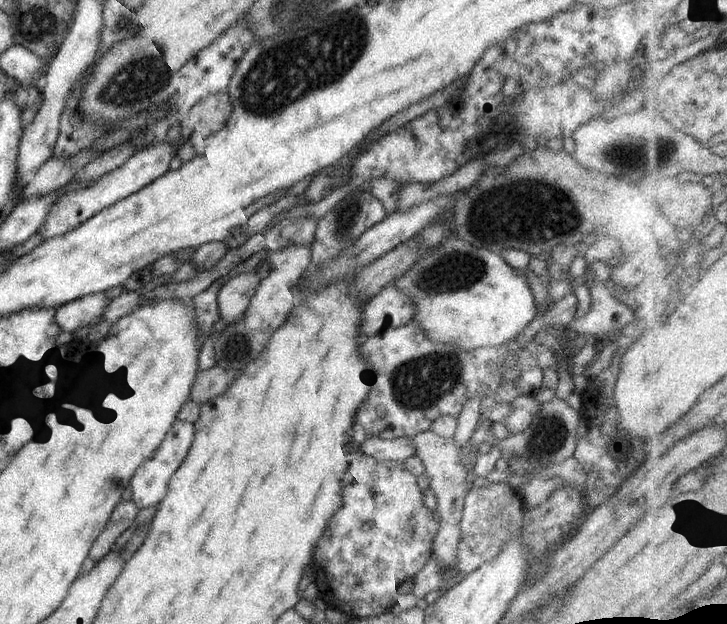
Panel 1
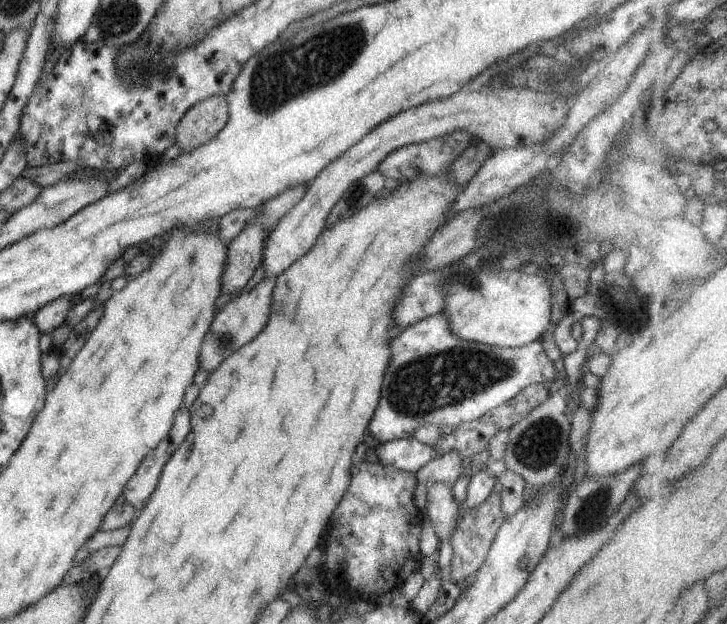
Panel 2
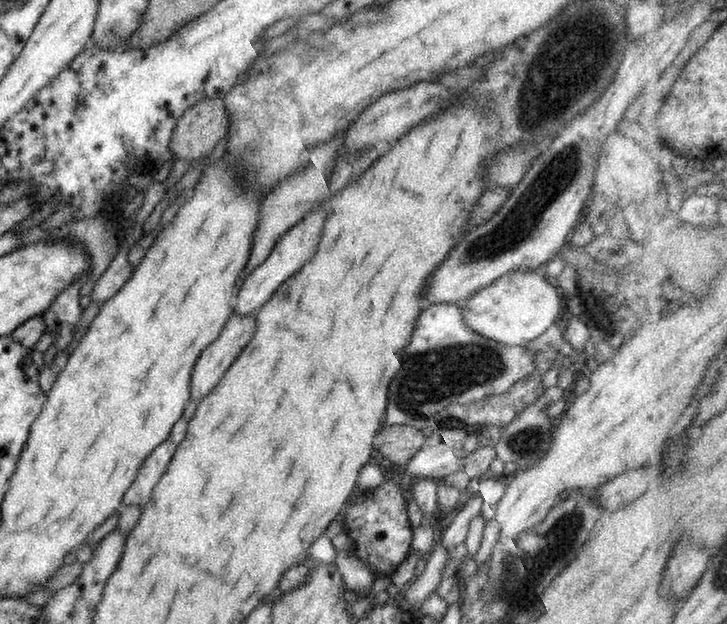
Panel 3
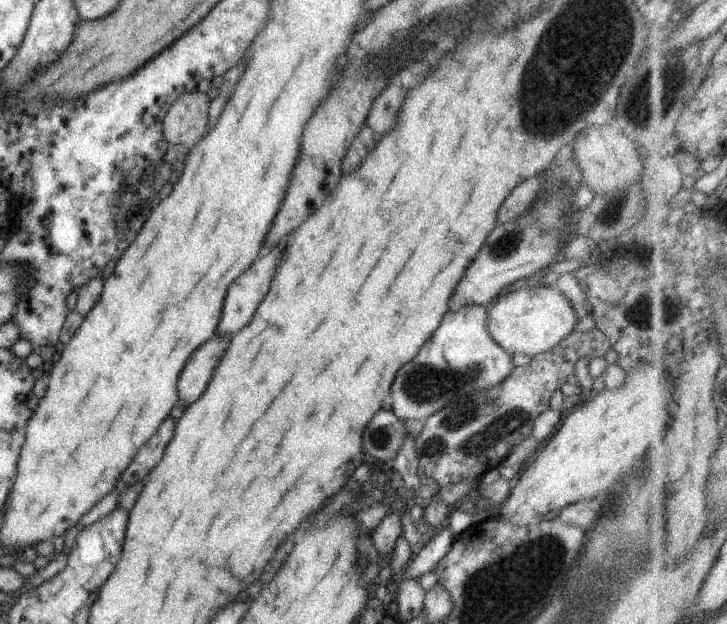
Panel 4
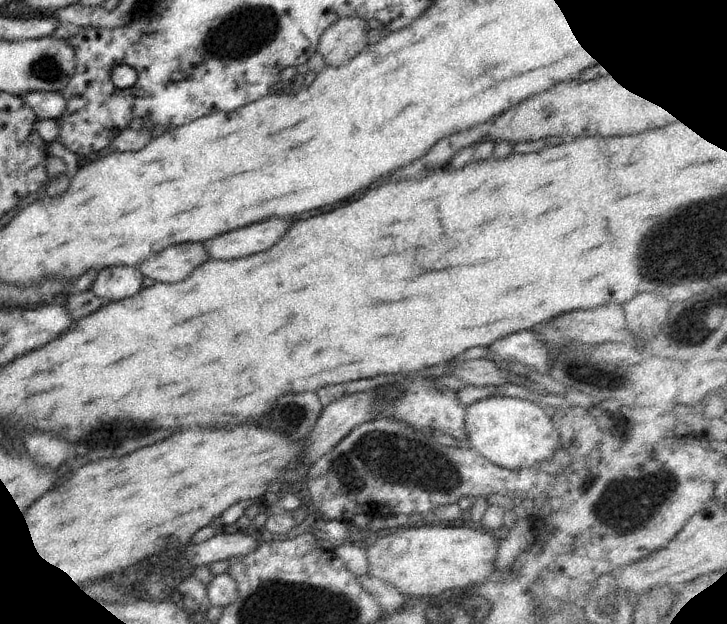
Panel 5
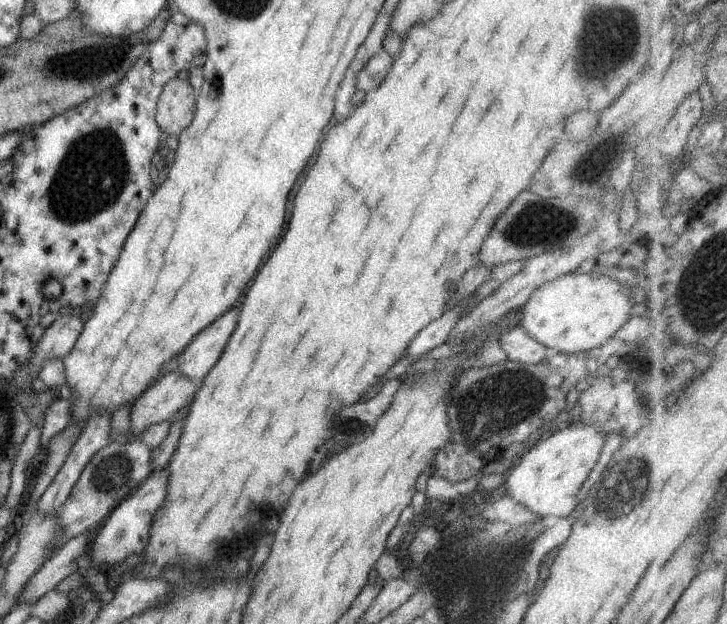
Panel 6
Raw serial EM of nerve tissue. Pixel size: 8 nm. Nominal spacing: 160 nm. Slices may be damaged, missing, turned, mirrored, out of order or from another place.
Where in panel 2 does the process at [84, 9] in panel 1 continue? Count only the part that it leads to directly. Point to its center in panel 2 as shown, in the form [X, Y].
[12, 165]

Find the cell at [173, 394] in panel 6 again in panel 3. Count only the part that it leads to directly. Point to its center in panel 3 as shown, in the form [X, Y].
[221, 353]

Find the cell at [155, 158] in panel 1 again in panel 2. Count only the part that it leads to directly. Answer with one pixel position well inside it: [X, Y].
[56, 204]

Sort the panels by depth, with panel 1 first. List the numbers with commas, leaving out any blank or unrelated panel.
1, 2, 3, 4, 5, 6

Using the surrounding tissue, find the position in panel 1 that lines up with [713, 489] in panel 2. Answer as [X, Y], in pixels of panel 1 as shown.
[709, 482]

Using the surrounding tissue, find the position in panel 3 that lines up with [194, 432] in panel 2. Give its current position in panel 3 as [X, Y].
[198, 439]

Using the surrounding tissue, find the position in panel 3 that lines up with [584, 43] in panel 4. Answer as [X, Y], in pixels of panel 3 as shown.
[580, 36]

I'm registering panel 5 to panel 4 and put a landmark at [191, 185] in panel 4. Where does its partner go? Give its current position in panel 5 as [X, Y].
[306, 106]

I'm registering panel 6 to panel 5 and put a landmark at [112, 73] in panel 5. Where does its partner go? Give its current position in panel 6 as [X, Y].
[18, 279]

